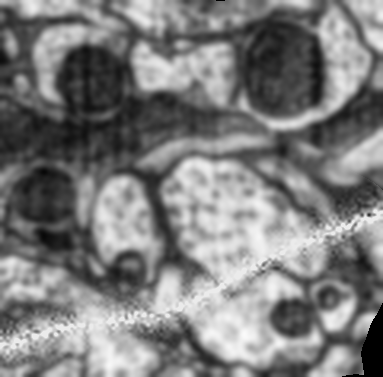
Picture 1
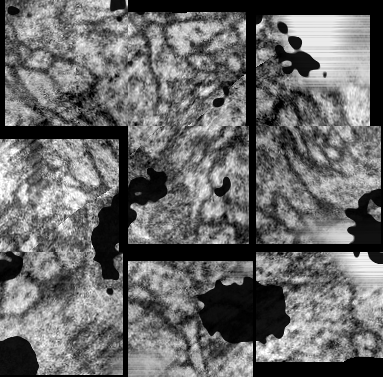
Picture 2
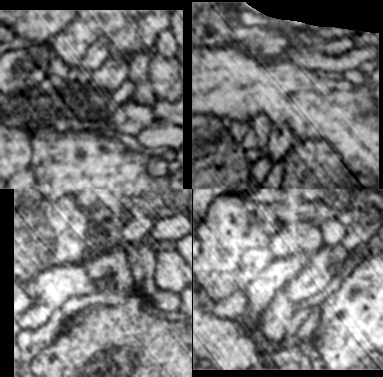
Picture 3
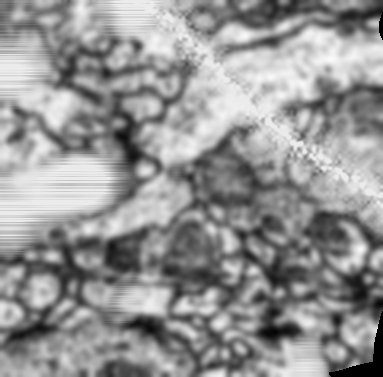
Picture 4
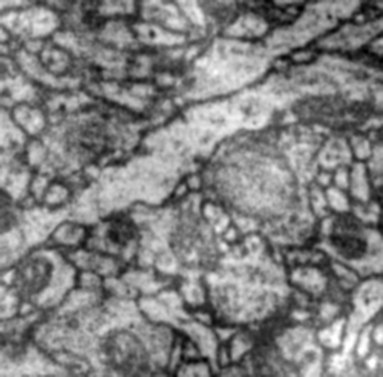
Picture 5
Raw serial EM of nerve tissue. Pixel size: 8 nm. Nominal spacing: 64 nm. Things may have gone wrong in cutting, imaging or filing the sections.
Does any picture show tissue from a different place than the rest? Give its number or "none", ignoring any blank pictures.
1

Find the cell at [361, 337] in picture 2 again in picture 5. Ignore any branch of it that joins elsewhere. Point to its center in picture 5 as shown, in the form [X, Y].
[331, 336]

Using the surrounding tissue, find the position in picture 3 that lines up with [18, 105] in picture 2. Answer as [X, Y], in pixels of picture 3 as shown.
[346, 286]

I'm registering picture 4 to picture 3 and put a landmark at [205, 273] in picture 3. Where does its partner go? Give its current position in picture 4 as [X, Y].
[173, 76]

